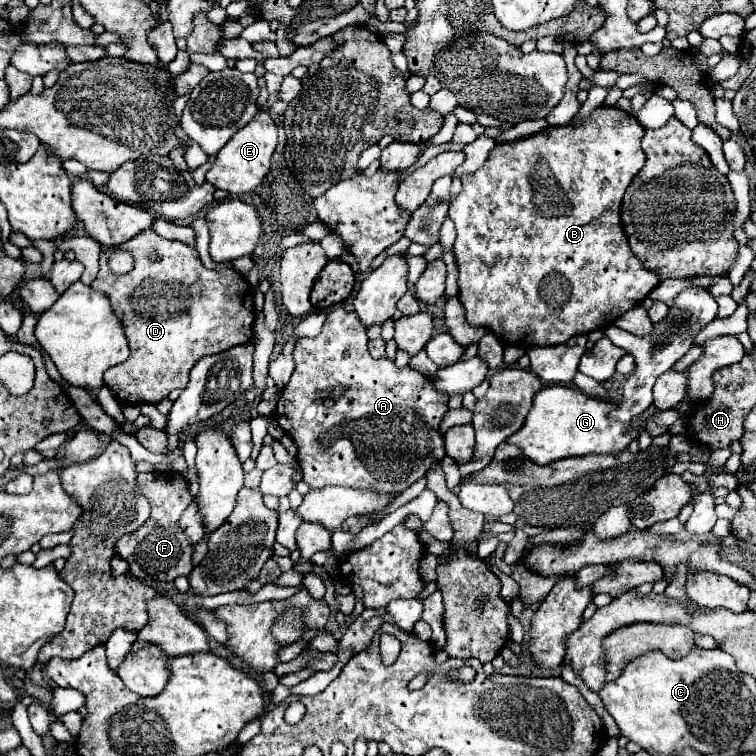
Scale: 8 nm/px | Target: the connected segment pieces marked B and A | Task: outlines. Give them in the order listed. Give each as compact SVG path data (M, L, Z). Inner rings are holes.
M599 106L591 114L591 118L583 122L569 122L567 126L549 126L529 138L497 144L491 150L485 166L481 166L481 170L461 176L463 188L449 206L449 218L455 222L455 230L457 230L453 252L455 252L457 268L459 268L459 300L467 310L469 324L487 328L507 346L521 346L525 350L531 346L555 346L555 344L567 342L569 338L577 334L609 328L611 322L615 322L621 314L625 314L627 310L631 310L633 306L641 304L647 298L647 294L659 284L659 278L657 274L645 270L643 264L631 254L623 226L621 226L621 218L619 218L621 198L645 162L645 154L641 150L643 134L645 134L645 128L637 122L635 116L619 108Z
M343 308L331 310L319 336L297 340L293 360L295 372L279 396L275 420L283 428L283 432L297 442L303 480L313 490L321 490L325 486L347 486L355 490L399 494L431 468L431 464L435 462L435 442L443 450L439 422L449 410L449 398L437 394L433 382L427 376L411 368L399 370L387 358L371 358L367 352L365 328L353 312L345 312ZM337 385L347 388L341 398L331 400L329 390Z

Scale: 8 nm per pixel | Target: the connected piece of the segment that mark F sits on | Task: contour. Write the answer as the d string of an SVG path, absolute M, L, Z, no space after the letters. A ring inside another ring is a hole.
M147 472L137 476L137 484L151 502L151 516L137 532L117 540L117 554L129 562L131 576L143 582L173 582L179 576L189 576L193 570L195 548L179 526L183 510L193 500L187 480L177 472Z

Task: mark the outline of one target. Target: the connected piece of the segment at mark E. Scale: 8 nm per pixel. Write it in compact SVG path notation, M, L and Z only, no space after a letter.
M259 110L253 118L253 122L249 122L249 126L243 126L217 154L215 164L211 166L211 170L207 172L207 180L219 188L219 190L227 190L229 194L243 194L243 192L251 192L255 190L263 178L269 172L271 166L271 154L275 152L277 146L277 126L273 124L273 120L269 118L267 112Z

